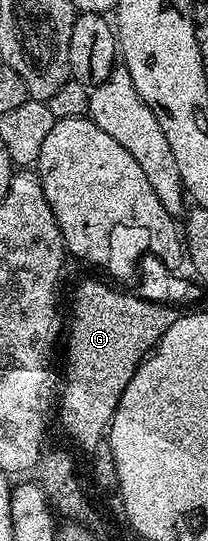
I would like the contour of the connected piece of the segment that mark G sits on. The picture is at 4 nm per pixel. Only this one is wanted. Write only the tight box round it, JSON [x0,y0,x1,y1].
[65,278,178,447]

